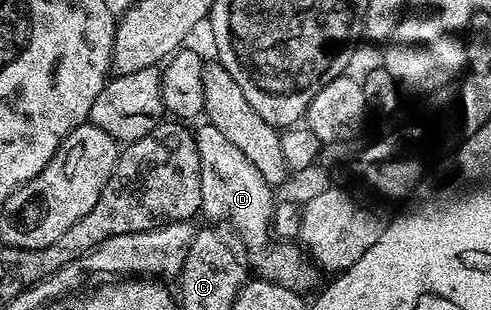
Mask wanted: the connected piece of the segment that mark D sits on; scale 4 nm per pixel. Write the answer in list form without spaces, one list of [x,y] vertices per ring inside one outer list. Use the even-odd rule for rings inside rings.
[[[203,120],[199,124],[199,127],[194,127],[193,133],[195,150],[199,154],[202,217],[207,217],[211,224],[228,222],[239,233],[247,249],[246,265],[252,271],[255,269],[262,281],[276,282],[300,292],[314,291],[320,285],[321,274],[307,257],[302,245],[273,237],[271,216],[275,212],[276,199],[271,198],[272,185],[265,181],[261,172],[257,172],[257,168],[253,168],[253,164],[249,164],[249,160],[234,144],[229,144],[229,139],[219,129],[213,128],[211,122]]]

